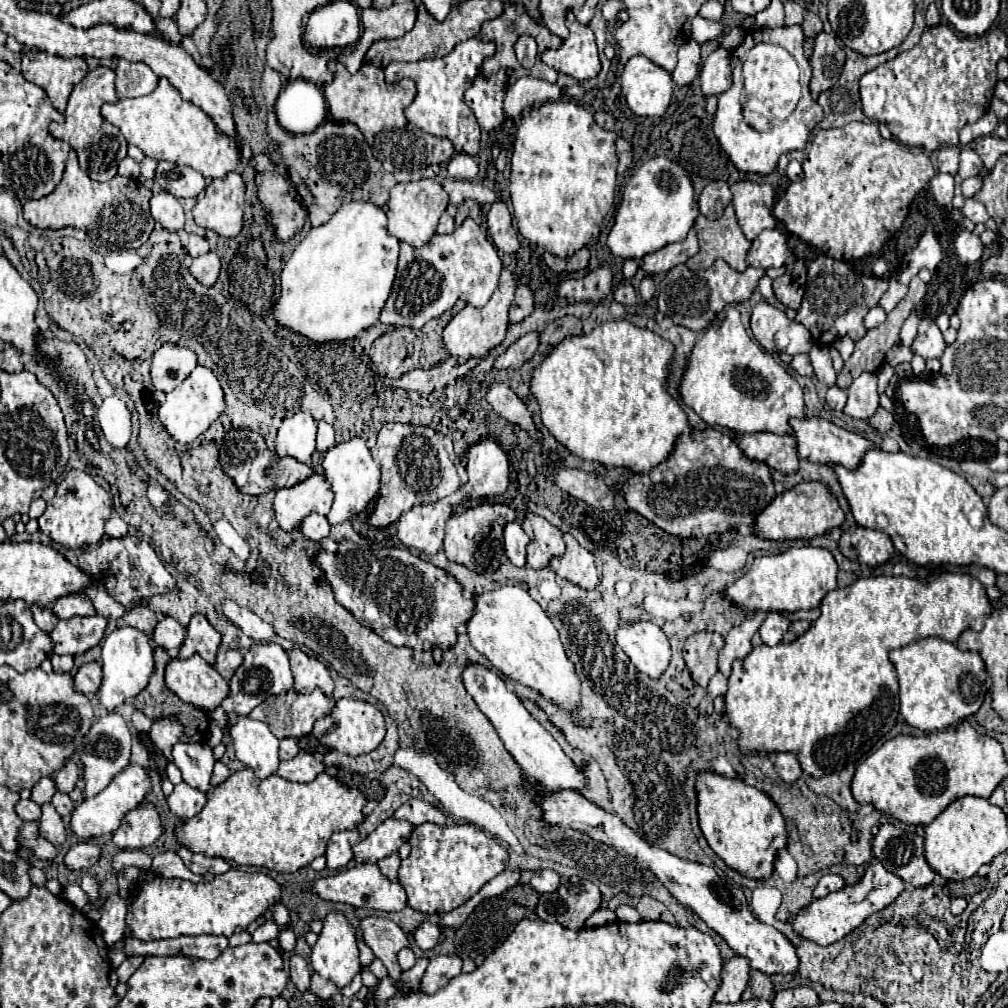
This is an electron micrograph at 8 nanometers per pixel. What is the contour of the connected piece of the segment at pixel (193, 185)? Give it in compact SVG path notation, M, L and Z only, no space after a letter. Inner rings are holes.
M159 162L155 182L175 198L195 198L205 190L205 178L199 172L175 162Z

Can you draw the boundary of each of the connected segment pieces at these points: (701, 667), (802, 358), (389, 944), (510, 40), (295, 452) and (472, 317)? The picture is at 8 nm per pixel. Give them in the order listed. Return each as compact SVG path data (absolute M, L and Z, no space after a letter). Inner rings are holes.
M699 632L687 638L683 658L695 684L707 688L711 676L717 672L717 652L723 648L723 636L715 632Z
M797 354L791 362L791 366L801 374L801 376L811 376L813 374L813 366L811 366L811 360L807 354Z
M369 916L359 922L363 942L373 950L373 954L387 966L389 978L399 982L401 968L397 964L397 952L409 946L407 934L389 918Z
M511 4L511 6L507 6L507 8L505 8L505 12L503 12L499 18L485 22L485 24L483 24L483 28L481 28L481 36L483 36L485 40L493 40L493 42L497 44L497 54L495 54L493 58L487 58L487 60L483 62L483 66L481 66L481 72L483 72L485 76L493 76L495 72L505 70L505 74L507 74L507 78L509 78L509 84L513 84L513 82L515 82L517 78L521 78L521 76L533 76L533 78L541 78L541 80L555 82L557 72L555 72L553 68L545 66L545 64L541 62L541 58L539 58L539 56L541 56L545 50L549 50L549 48L559 48L559 46L563 44L563 40L561 40L559 36L551 34L545 26L541 26L541 24L533 22L533 20L527 16L527 12L525 12L525 8L523 8L521 4ZM521 36L533 36L533 38L537 40L539 54L537 54L537 62L535 62L535 66L533 66L531 70L523 70L521 66L517 66L517 58L515 58L513 46L515 46L517 38L521 38Z
M295 412L289 418L283 418L283 424L275 438L275 452L283 456L291 456L303 464L311 464L311 456L315 452L315 432L317 424L309 412Z
M503 270L501 272L501 280L497 290L493 292L491 300L483 306L483 308L473 308L473 306L465 306L459 314L453 316L453 320L445 326L443 330L443 348L447 352L447 356L455 356L459 358L457 364L463 364L469 358L483 358L487 356L487 352L495 346L499 346L505 338L505 330L507 330L507 312L509 306L513 302L515 296L515 282L513 282L513 274Z

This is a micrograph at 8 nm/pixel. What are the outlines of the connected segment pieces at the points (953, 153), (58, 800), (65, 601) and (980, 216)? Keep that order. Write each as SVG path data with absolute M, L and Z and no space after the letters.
M945 146L939 150L939 172L947 172L947 174L957 174L957 166L959 166L959 146Z
M59 792L53 796L51 804L55 806L55 810L57 810L61 816L71 814L71 812L73 812L73 808L75 808L75 802L73 802L67 794L59 794Z
M69 594L69 596L61 596L53 604L53 614L59 620L69 620L73 616L93 616L97 612L89 602L89 598L85 598L83 594Z
M965 198L965 204L961 208L963 216L973 220L975 224L985 224L989 220L989 214L987 214L987 208L983 202L979 202L977 198Z

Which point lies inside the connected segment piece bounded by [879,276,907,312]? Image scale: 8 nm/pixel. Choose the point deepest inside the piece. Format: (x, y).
(896, 291)

